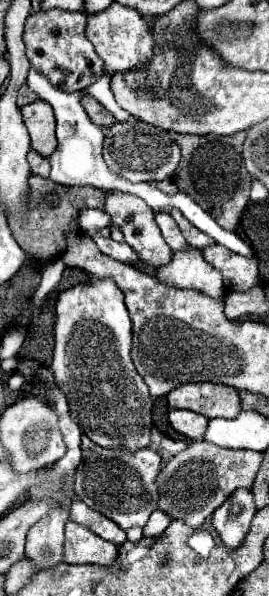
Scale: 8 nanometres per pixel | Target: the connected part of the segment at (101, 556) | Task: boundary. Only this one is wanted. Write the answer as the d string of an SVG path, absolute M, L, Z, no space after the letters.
M68 520L66 544L64 544L64 562L112 566L116 562L116 558L118 558L118 546L116 544L102 540L86 526Z

